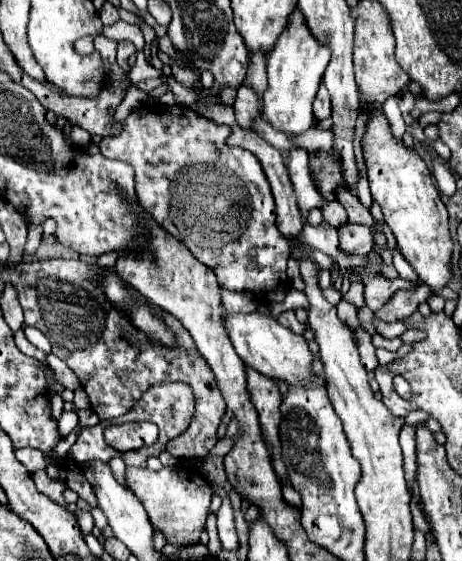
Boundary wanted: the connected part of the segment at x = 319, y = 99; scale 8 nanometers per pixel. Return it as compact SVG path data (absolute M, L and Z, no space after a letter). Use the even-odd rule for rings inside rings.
M320 83L316 99L314 99L314 117L318 117L320 121L331 116L331 99L326 91L326 87Z

